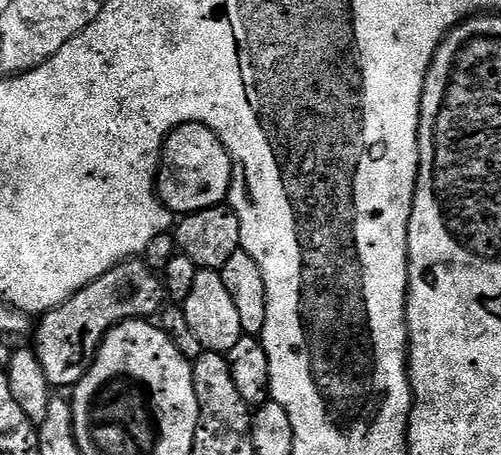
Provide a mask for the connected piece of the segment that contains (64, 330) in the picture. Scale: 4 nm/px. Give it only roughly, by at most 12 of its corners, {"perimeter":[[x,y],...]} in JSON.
{"perimeter":[[120,262],[39,315],[34,349],[74,388],[120,322],[165,309],[161,275]]}

